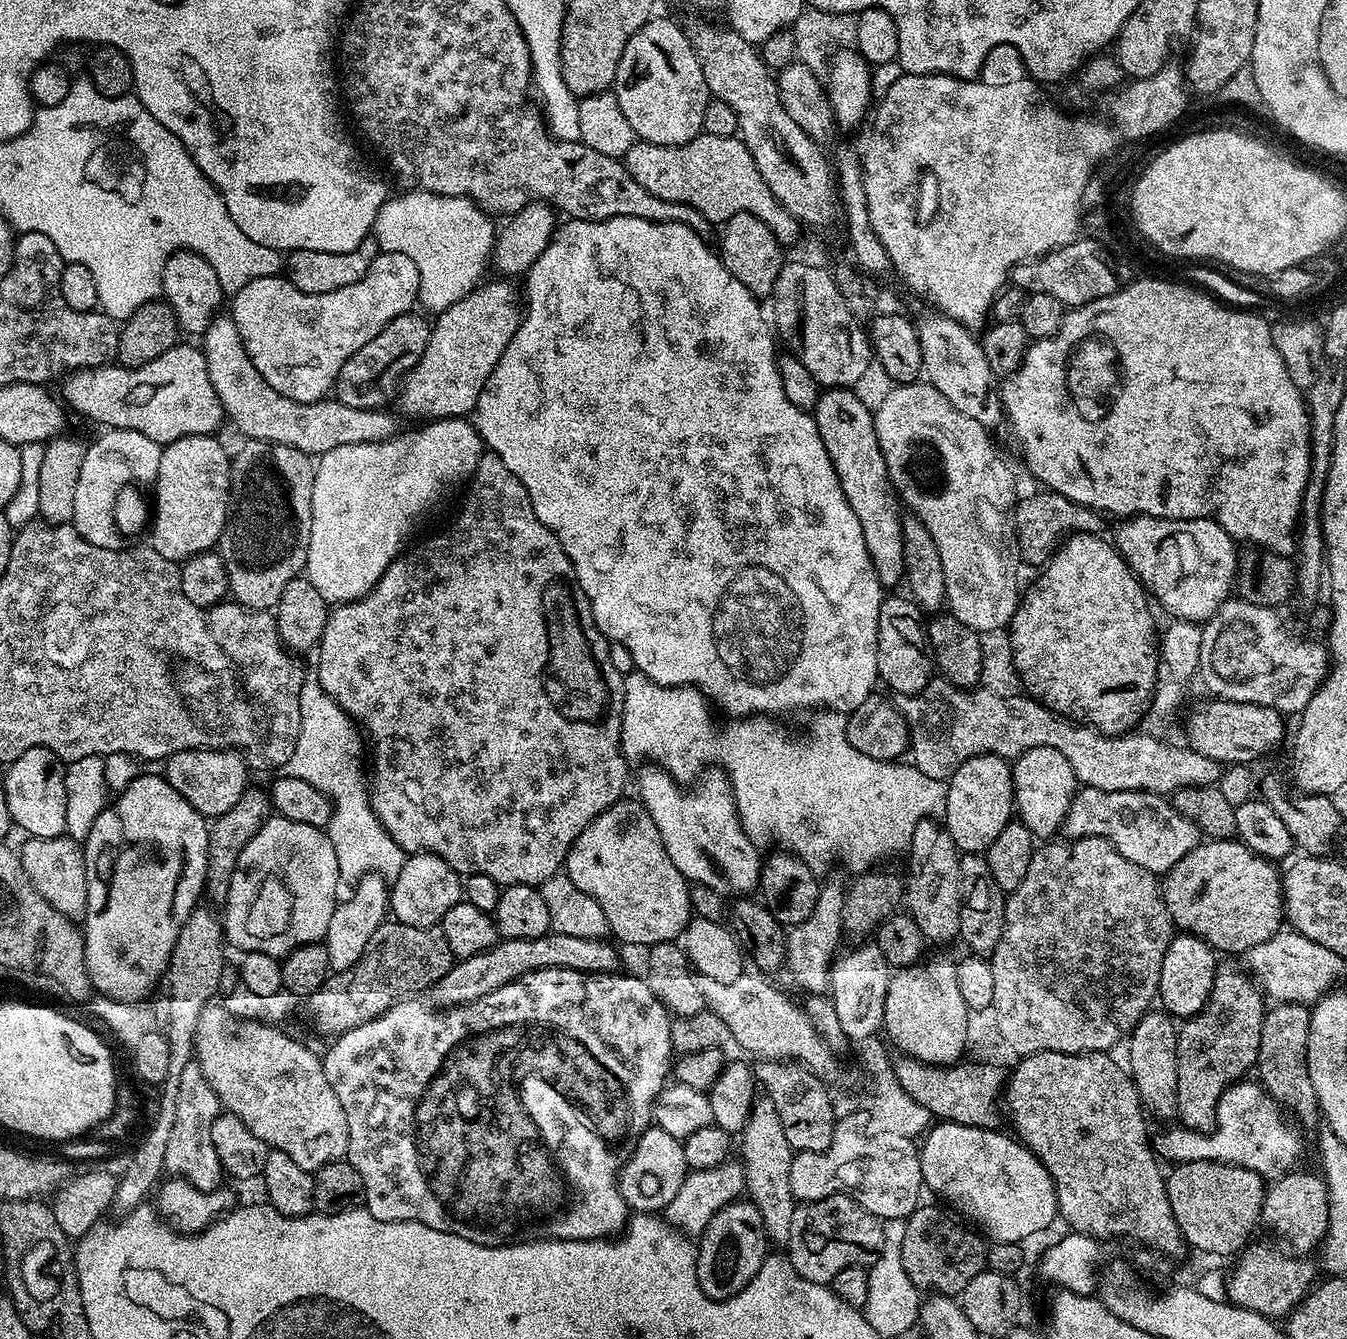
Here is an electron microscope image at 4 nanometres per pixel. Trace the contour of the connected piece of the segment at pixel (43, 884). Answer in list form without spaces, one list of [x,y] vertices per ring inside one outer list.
[[[67,834],[54,838],[38,838],[33,836],[25,839],[25,844],[18,848],[22,862],[22,870],[26,870],[26,878],[66,918],[77,922],[83,921],[86,902],[86,862],[81,841],[71,840]]]

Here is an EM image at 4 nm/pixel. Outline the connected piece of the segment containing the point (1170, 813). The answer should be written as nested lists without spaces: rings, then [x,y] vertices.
[[[1081,787],[1070,802],[1068,817],[1064,819],[1063,835],[1069,840],[1083,836],[1106,838],[1122,858],[1130,858],[1138,866],[1153,874],[1163,874],[1182,862],[1190,850],[1202,842],[1202,833],[1190,818],[1178,814],[1171,799],[1153,792],[1130,790],[1098,790]]]

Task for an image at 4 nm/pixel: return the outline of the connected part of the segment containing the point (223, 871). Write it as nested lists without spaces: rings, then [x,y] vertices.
[[[250,786],[226,810],[226,814],[215,817],[211,821],[208,830],[208,865],[206,866],[206,878],[204,879],[203,895],[208,896],[216,903],[216,906],[222,906],[228,901],[230,894],[230,882],[234,882],[234,870],[238,866],[238,858],[242,858],[242,850],[246,850],[246,842],[258,834],[260,827],[268,821],[273,815],[272,798],[267,791],[264,792],[256,786]]]

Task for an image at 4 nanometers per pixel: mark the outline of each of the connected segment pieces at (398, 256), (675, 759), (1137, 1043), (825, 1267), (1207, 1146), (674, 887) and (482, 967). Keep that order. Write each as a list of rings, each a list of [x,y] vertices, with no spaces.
[[[381,251],[374,262],[370,262],[370,270],[366,270],[354,286],[342,286],[342,290],[330,290],[326,294],[306,294],[280,274],[254,278],[254,282],[246,282],[246,286],[231,297],[230,315],[238,326],[238,334],[242,334],[242,342],[258,375],[286,398],[314,402],[325,399],[333,391],[342,366],[346,366],[355,352],[362,350],[386,325],[417,307],[419,295],[418,266],[414,266],[406,254]]]
[[[635,670],[629,672],[630,674],[627,673],[624,676],[624,717],[622,718],[622,734],[620,735],[620,747],[623,748],[625,757],[632,762],[646,759],[644,761],[663,768],[673,780],[684,786],[691,785],[709,766],[715,766],[725,772],[728,776],[728,781],[732,784],[732,793],[736,799],[736,814],[740,818],[740,825],[757,846],[765,846],[764,844],[770,843],[775,836],[781,836],[782,839],[788,840],[785,844],[782,844],[783,851],[791,852],[792,855],[799,857],[802,862],[806,862],[814,870],[821,870],[820,868],[834,863],[835,860],[844,859],[845,866],[852,871],[852,874],[859,874],[879,865],[876,864],[879,860],[884,860],[887,856],[892,856],[895,852],[902,851],[911,842],[912,835],[915,834],[920,820],[934,815],[935,812],[936,815],[942,814],[946,810],[948,785],[945,781],[926,778],[926,774],[922,774],[911,763],[866,758],[866,754],[862,754],[862,750],[854,750],[854,746],[850,746],[850,738],[846,738],[848,718],[843,712],[817,711],[815,713],[816,721],[808,728],[808,740],[800,741],[788,736],[787,730],[782,725],[776,724],[780,722],[764,714],[757,714],[747,718],[732,718],[727,721],[729,724],[716,724],[715,718],[712,717],[713,709],[710,707],[710,701],[699,688],[695,686],[667,688],[661,684],[656,684],[650,678],[646,678],[646,674]]]
[[[1149,1010],[1132,1027],[1126,1040],[1126,1045],[1128,1044],[1126,1068],[1138,1090],[1140,1102],[1151,1115],[1153,1112],[1154,1115],[1161,1116],[1164,1120],[1173,1119],[1176,1116],[1176,1107],[1178,1106],[1177,1039],[1177,1021],[1163,1010]]]
[[[847,1194],[827,1196],[814,1201],[813,1204],[801,1203],[792,1215],[786,1255],[789,1262],[792,1263],[792,1268],[802,1278],[806,1278],[812,1284],[831,1285],[834,1277],[842,1274],[842,1270],[857,1266],[871,1266],[875,1263],[883,1250],[883,1228],[884,1225],[878,1217],[870,1214]]]
[[[1248,1078],[1241,1079],[1224,1091],[1216,1107],[1216,1127],[1211,1132],[1205,1134],[1183,1126],[1175,1127],[1157,1136],[1155,1133],[1154,1151],[1161,1161],[1172,1160],[1171,1163],[1177,1165],[1217,1160],[1219,1164],[1237,1164],[1246,1170],[1254,1170],[1268,1182],[1293,1171],[1299,1165],[1296,1163],[1304,1148],[1301,1129],[1285,1115],[1260,1082],[1251,1084]]]
[[[620,799],[582,830],[568,852],[566,871],[582,894],[590,894],[602,906],[608,931],[621,945],[675,941],[694,916],[690,884],[670,862],[654,818],[639,799],[628,799]]]
[[[549,931],[547,936],[538,938],[501,939],[482,954],[474,954],[465,960],[456,960],[451,970],[442,974],[442,978],[438,978],[438,982],[432,984],[430,1000],[440,1010],[457,1008],[459,1004],[469,1004],[478,998],[486,998],[486,994],[494,994],[494,990],[502,990],[502,986],[526,974],[547,968],[573,968],[579,972],[593,974],[614,972],[621,967],[620,956],[616,953],[617,945],[608,943],[607,939],[573,938],[571,934],[558,934],[554,931]]]

